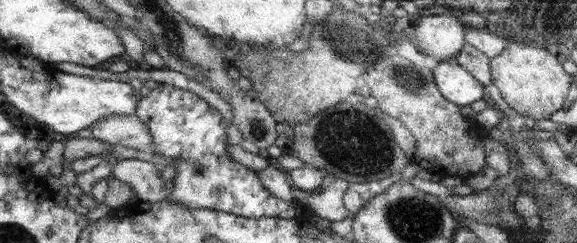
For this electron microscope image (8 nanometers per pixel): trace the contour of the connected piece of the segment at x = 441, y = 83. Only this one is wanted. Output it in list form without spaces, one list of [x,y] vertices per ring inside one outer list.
[[[456,61],[438,62],[434,68],[434,77],[442,95],[456,105],[472,105],[474,101],[487,100],[484,85]]]

